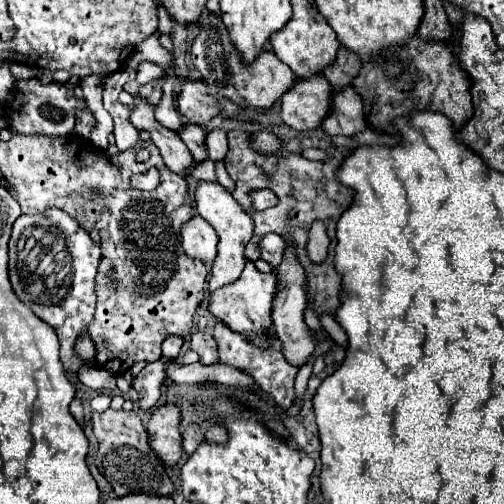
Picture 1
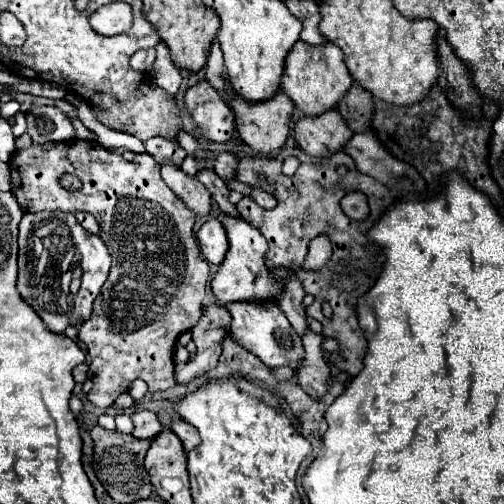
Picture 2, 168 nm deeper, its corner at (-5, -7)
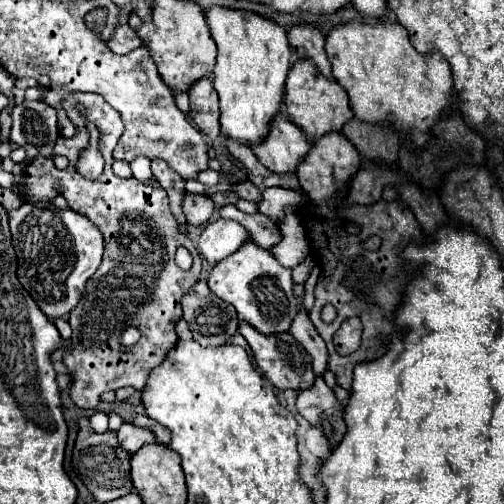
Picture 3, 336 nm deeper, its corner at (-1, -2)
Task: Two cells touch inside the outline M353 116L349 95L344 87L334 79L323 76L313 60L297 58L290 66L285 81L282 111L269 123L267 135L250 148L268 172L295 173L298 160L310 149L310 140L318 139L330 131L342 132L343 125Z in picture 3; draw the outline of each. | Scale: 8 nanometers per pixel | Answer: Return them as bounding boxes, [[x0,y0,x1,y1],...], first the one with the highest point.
[[282,58,353,140],[250,111,310,173]]

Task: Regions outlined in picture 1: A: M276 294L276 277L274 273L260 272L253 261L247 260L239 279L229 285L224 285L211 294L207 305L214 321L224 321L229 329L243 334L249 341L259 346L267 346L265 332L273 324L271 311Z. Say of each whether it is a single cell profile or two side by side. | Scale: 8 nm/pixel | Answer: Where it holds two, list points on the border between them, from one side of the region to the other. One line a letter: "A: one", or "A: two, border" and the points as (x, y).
A: one

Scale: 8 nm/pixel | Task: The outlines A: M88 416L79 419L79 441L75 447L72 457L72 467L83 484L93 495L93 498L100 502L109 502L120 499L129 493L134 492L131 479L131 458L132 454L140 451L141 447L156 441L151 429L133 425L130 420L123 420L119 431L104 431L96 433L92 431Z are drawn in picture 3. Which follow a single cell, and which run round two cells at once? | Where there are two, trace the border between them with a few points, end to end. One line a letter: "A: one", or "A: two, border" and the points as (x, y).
A: two, border (116, 432), (117, 442), (131, 454)

